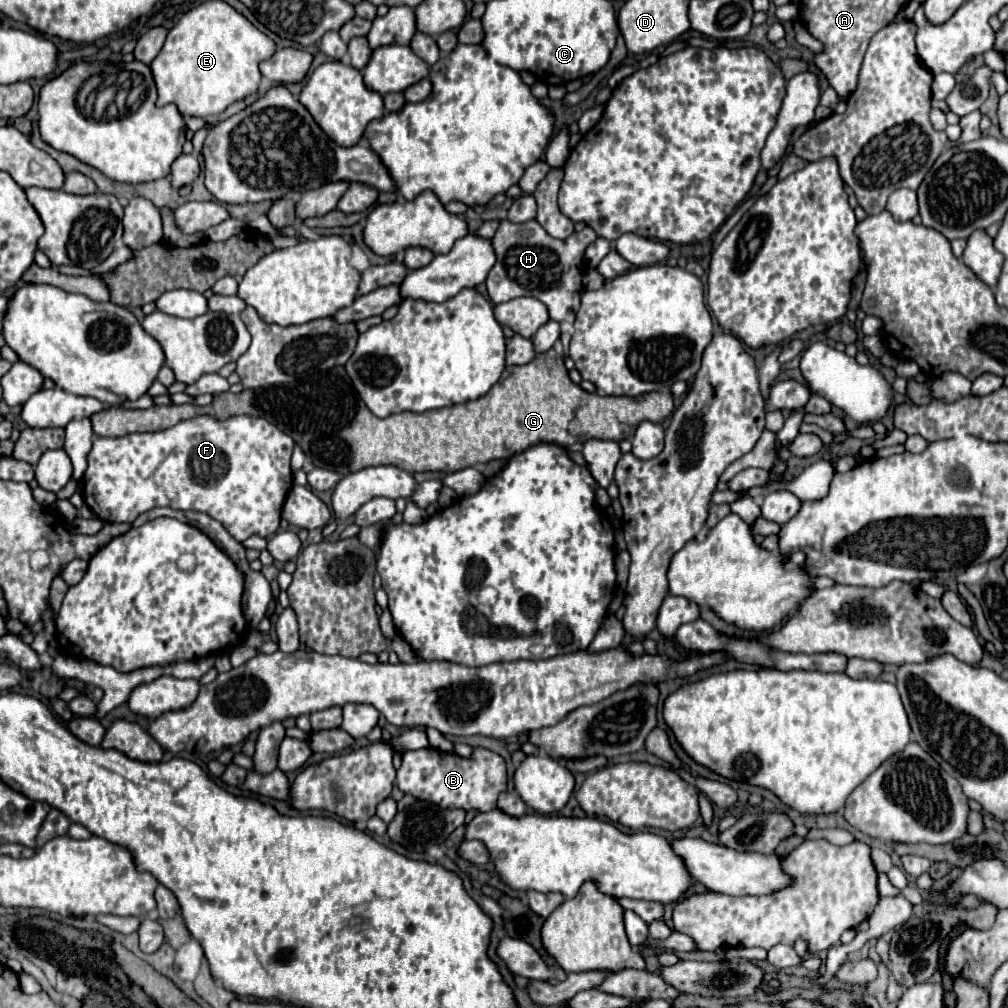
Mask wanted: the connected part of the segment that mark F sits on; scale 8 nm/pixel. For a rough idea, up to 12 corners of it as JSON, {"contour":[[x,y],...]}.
{"contour":[[196,416],[96,436],[82,496],[104,522],[208,512],[280,528],[294,440]]}

